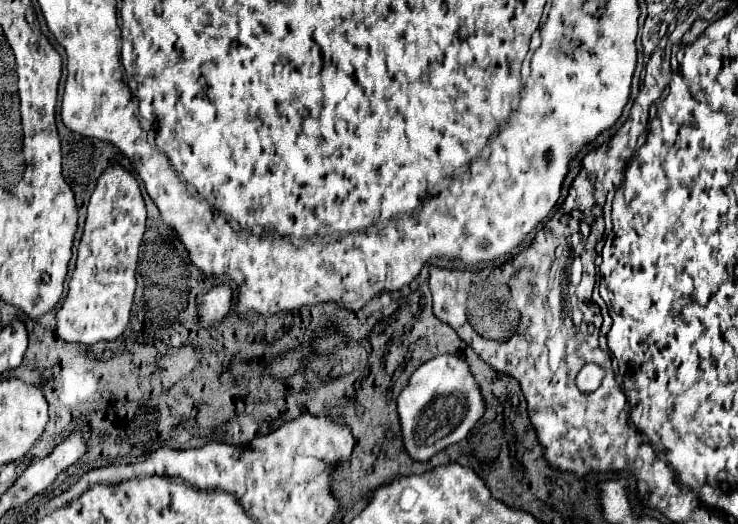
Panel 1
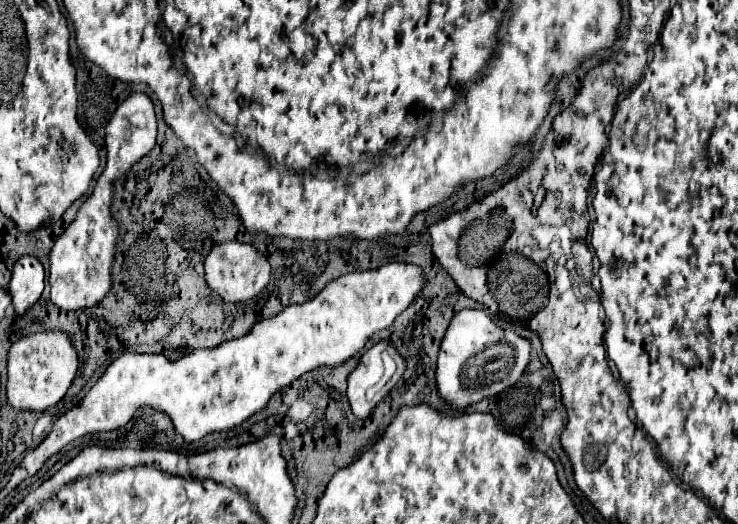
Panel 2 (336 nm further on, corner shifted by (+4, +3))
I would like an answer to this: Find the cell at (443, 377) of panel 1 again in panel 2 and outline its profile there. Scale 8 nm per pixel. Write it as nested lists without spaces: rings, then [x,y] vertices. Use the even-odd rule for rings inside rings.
[[[466,308],[456,312],[448,332],[442,340],[436,368],[438,392],[444,404],[454,410],[464,410],[474,402],[496,396],[516,384],[530,362],[532,344],[512,328],[502,328],[490,314],[480,308]]]

